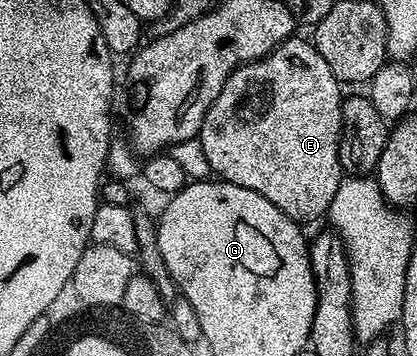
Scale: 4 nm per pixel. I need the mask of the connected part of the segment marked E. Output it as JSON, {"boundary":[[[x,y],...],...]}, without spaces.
{"boundary":[[[299,35],[288,37],[272,53],[261,59],[250,61],[248,65],[238,65],[229,75],[229,79],[225,79],[221,87],[221,95],[213,99],[199,128],[199,142],[201,147],[205,147],[205,156],[209,159],[212,174],[220,181],[228,181],[237,187],[249,187],[249,191],[257,191],[257,195],[265,195],[265,199],[269,199],[273,207],[281,207],[285,215],[289,215],[297,222],[306,223],[306,221],[315,221],[318,217],[326,218],[327,209],[333,203],[333,195],[337,195],[337,187],[343,182],[345,176],[342,167],[339,166],[339,133],[343,129],[341,107],[344,99],[344,94],[339,93],[339,89],[341,89],[341,83],[335,78],[333,71],[329,71],[329,63],[321,59],[321,55],[315,50],[310,40],[302,41]]]}

